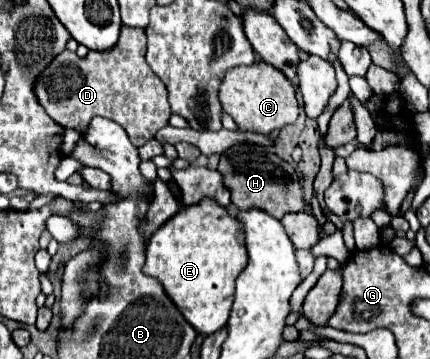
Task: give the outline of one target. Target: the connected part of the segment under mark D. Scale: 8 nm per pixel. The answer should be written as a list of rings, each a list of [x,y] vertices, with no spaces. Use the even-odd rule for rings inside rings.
[[[123,26],[117,46],[109,52],[89,52],[85,58],[79,58],[75,52],[63,50],[61,54],[57,54],[53,58],[53,62],[35,80],[33,92],[37,96],[37,102],[55,120],[55,124],[59,124],[61,128],[73,128],[79,134],[83,134],[89,128],[89,122],[95,116],[109,118],[109,120],[117,122],[127,132],[129,140],[139,148],[147,140],[151,140],[157,130],[167,126],[169,116],[171,116],[171,106],[167,102],[165,84],[161,82],[161,78],[145,62],[145,48],[147,48],[145,30],[141,30],[141,28],[133,30],[133,28]]]

